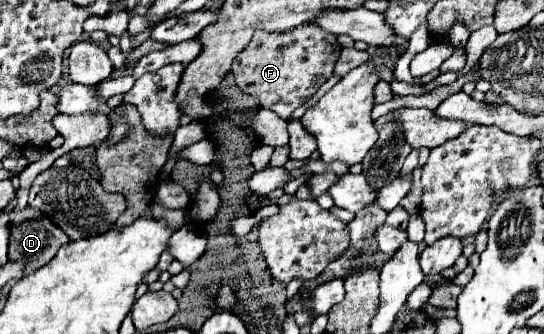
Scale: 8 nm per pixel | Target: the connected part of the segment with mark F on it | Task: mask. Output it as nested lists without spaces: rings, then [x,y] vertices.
[[[299,24],[285,32],[257,30],[245,50],[233,60],[231,72],[241,92],[257,96],[263,108],[269,108],[287,120],[327,78],[333,76],[339,54],[341,46],[337,36],[317,28],[315,24]]]

